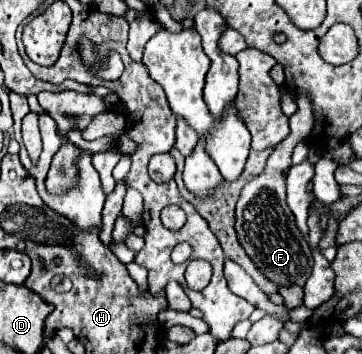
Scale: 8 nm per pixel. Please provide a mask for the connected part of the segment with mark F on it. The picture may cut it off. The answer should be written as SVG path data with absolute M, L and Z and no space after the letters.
M301 95L301 99L297 99L297 113L291 115L289 125L291 125L289 137L283 139L273 149L273 153L265 165L265 171L243 187L241 197L237 201L237 211L235 211L237 213L235 229L237 229L239 241L245 247L247 255L257 263L257 267L271 281L275 281L277 285L293 285L293 283L303 285L313 269L313 253L311 253L307 241L303 239L303 233L299 231L295 217L285 201L285 173L291 167L293 147L299 141L305 141L313 129L313 113L311 113L309 99L305 95Z

